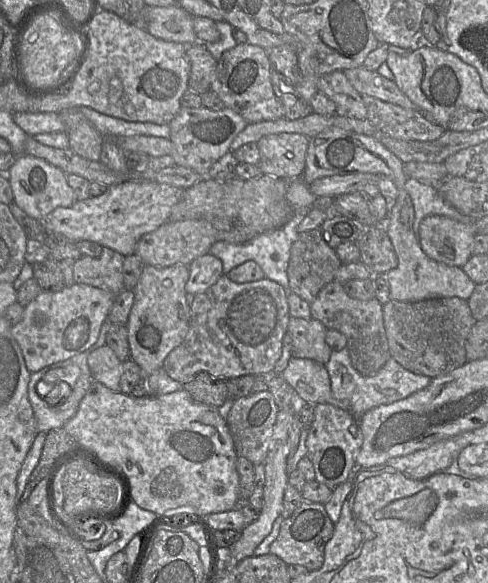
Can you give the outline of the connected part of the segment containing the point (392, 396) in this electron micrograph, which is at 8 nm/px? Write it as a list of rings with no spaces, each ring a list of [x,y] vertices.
[[[347,346],[340,351],[332,351],[325,367],[330,377],[333,397],[338,400],[349,401],[349,411],[357,418],[360,418],[364,413],[374,407],[391,404],[424,389],[432,379],[405,369],[393,357],[390,357],[375,375],[364,376],[351,364]]]

